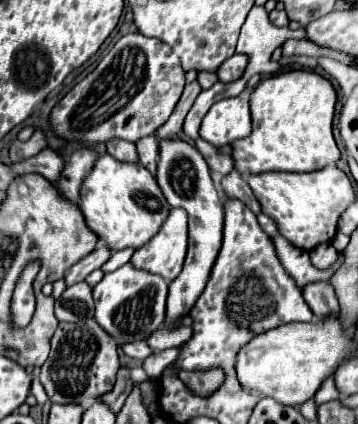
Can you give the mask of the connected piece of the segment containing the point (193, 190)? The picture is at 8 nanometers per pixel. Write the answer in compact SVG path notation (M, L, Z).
M168 139L160 141L160 159L158 159L158 175L156 181L168 201L170 207L182 207L188 213L188 233L190 233L190 245L188 255L182 273L170 283L168 293L168 305L166 305L166 327L176 327L176 321L182 315L188 315L192 305L196 303L196 297L204 291L210 269L214 265L214 259L220 251L222 243L222 223L224 223L224 211L220 205L218 191L208 175L208 165L202 159L202 155L180 139Z

